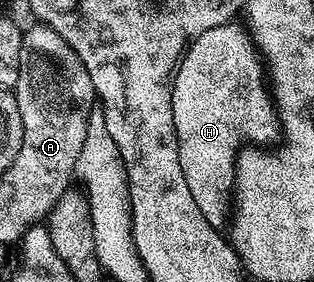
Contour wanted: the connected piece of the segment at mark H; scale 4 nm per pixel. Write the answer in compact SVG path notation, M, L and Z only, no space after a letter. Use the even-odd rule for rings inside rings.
M231 20L216 28L208 28L208 32L196 36L182 55L182 61L178 63L170 84L172 124L176 124L180 172L184 172L184 180L188 183L188 192L192 192L192 200L196 200L200 212L204 212L204 220L208 220L208 224L212 224L212 228L217 230L222 230L232 218L240 151L249 146L262 148L265 147L265 142L274 142L277 138L279 141L280 138L278 107L274 105L263 59L258 47L254 45L249 29L239 22Z

